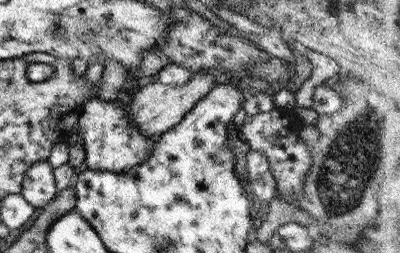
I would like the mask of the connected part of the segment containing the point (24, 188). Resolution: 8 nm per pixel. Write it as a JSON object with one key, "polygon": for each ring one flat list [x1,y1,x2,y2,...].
{"polygon":[[47,160,34,162,27,168,19,194,35,208,41,208,56,197,53,171]]}

